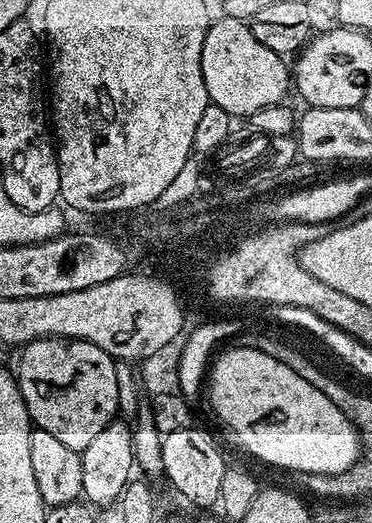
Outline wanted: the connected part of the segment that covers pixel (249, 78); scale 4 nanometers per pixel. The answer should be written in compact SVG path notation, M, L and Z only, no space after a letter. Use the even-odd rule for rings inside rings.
M221 17L221 20L210 22L209 32L203 41L203 57L201 68L203 69L203 81L207 85L210 103L219 105L231 117L248 117L259 113L259 109L267 109L271 105L281 103L284 95L291 91L291 71L285 68L286 60L276 55L267 45L255 37L252 26L240 19Z

